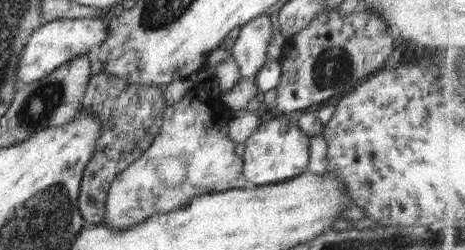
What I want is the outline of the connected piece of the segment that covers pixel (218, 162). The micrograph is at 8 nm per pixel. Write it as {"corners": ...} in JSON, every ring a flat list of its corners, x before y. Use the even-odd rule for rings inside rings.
{"corners":[[232,56,215,65,213,72,214,77,217,79,216,84,213,82,199,83,181,101,165,108,165,111,163,111,163,125,161,125,159,133,157,133,152,144,141,154,140,158,130,163,111,182,106,200,104,201,105,215,101,223,110,225,114,229,129,229,149,219,152,215,167,213,168,211,181,208,198,195,213,192,219,193,228,189,241,189,245,187,247,179,242,172,243,158,235,152,237,144,227,137,227,126,229,126,229,121,233,119,234,115,231,110,225,107,220,99,226,91,235,87,235,84,242,75],[167,159,175,159,175,161,181,161,185,165,185,177,187,179,179,185,179,189,163,189,165,181,163,181,161,173,157,171,157,167,161,165,161,161,167,161]]}

